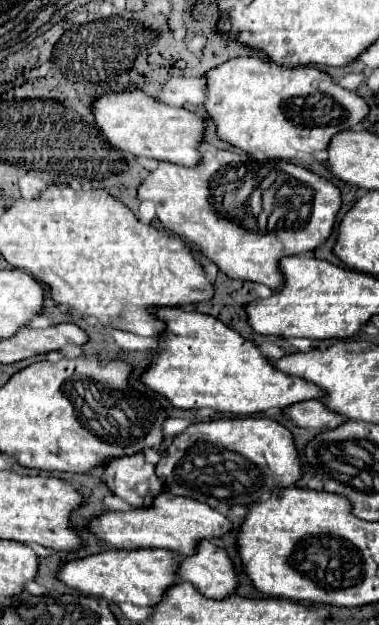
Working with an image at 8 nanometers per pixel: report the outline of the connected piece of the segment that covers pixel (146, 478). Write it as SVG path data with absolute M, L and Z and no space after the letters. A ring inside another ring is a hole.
M140 453L112 457L100 469L100 481L110 489L110 493L128 501L132 507L150 505L150 497L164 491L154 465L146 463Z

